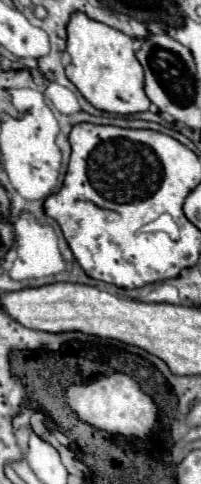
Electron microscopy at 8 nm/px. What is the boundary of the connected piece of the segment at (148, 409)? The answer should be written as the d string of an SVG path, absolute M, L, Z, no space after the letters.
M126 374L112 376L96 376L86 384L72 386L66 392L70 408L78 414L82 422L92 424L94 428L106 430L110 434L132 436L132 438L148 438L158 426L158 408L150 396L146 396L138 382Z

